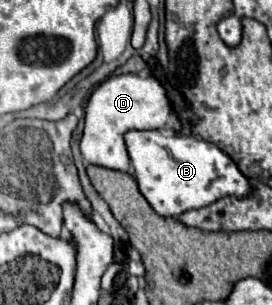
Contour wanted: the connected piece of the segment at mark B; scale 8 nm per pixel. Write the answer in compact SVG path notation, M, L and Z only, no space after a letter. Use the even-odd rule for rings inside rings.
M132 130L126 132L124 140L128 146L140 192L160 216L178 218L182 212L204 208L224 196L246 198L254 194L254 186L238 170L230 156L202 138L166 134L160 130Z

